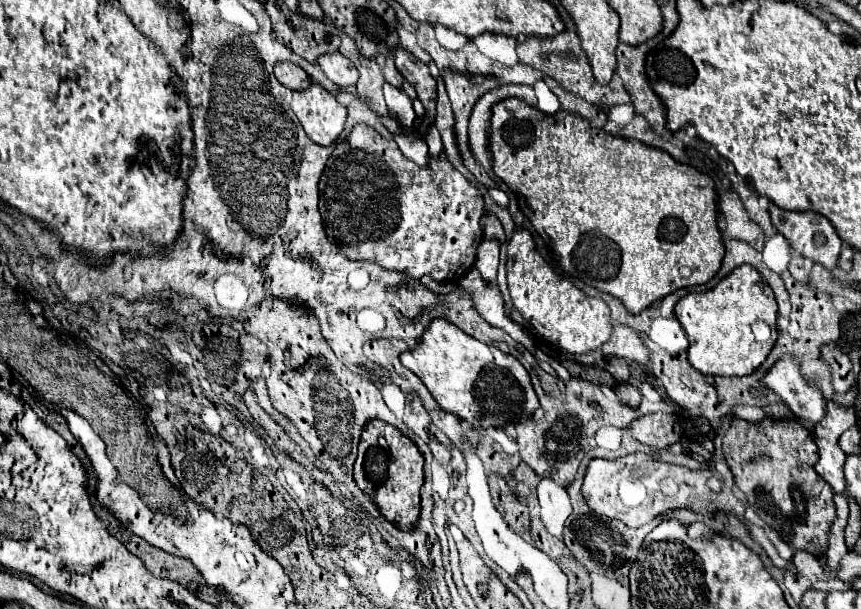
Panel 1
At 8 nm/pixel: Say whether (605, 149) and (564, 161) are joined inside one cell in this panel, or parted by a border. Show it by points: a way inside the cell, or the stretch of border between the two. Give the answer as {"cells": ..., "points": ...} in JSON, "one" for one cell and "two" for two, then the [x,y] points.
{"cells":"one","points":[[567,148]]}

